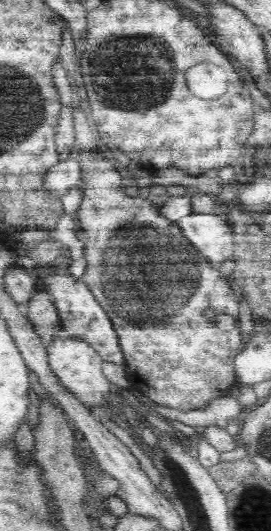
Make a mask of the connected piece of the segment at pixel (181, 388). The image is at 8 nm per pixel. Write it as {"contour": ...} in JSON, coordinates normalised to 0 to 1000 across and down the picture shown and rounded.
{"contour":[[[277,271],[266,288],[280,288],[303,341],[303,380],[295,380],[295,388],[273,405],[292,444],[310,458],[310,484],[321,492],[314,510],[295,525],[314,529],[358,567],[373,573],[373,578],[399,589],[402,601],[432,623],[432,635],[443,640],[446,657],[461,669],[461,708],[476,718],[480,733],[513,733],[546,746],[561,757],[583,761],[583,765],[620,765],[620,768],[657,768],[657,772],[731,772],[731,768],[760,768],[768,757],[782,757],[782,753],[797,753],[797,750],[827,750],[827,746],[852,744],[860,725],[871,723],[863,672],[882,665],[878,655],[886,640],[893,640],[886,618],[878,618],[878,610],[871,610],[856,621],[819,623],[797,612],[793,599],[775,601],[753,593],[760,580],[775,580],[779,576],[793,580],[801,591],[849,591],[849,595],[878,599],[882,563],[852,525],[827,522],[815,508],[801,510],[790,501],[768,493],[768,488],[749,486],[745,478],[731,478],[720,465],[686,450],[672,431],[646,418],[598,411],[598,407],[579,403],[583,390],[576,390],[576,380],[557,380],[554,375],[494,379],[458,363],[458,356],[450,356],[454,335],[421,316],[417,301],[362,282],[292,281],[288,271]]]}

